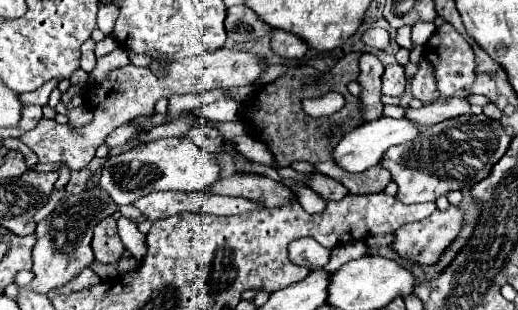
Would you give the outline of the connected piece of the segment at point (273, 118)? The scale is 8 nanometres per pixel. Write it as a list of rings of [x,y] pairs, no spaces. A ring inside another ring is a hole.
[[[349,53],[343,59],[337,61],[337,65],[329,71],[329,73],[317,73],[315,69],[307,67],[307,65],[299,65],[299,67],[289,67],[283,75],[279,75],[275,81],[263,85],[257,89],[257,93],[253,93],[243,105],[241,105],[241,119],[243,123],[249,127],[249,133],[267,145],[267,149],[273,155],[273,163],[277,169],[291,165],[293,161],[309,161],[315,165],[315,169],[339,183],[343,183],[351,193],[363,195],[363,193],[381,193],[385,191],[387,183],[391,181],[389,171],[385,171],[381,165],[375,165],[363,173],[347,173],[343,171],[339,165],[335,165],[335,161],[331,161],[331,151],[335,147],[335,143],[343,137],[343,133],[359,127],[363,123],[361,119],[361,111],[357,111],[357,97],[353,97],[347,91],[347,85],[351,81],[357,79],[359,75],[359,57],[361,53]],[[315,75],[321,77],[319,83],[315,83]],[[329,91],[341,93],[345,97],[345,107],[341,111],[337,111],[331,117],[309,117],[303,107],[301,101],[305,97],[321,97]]]

